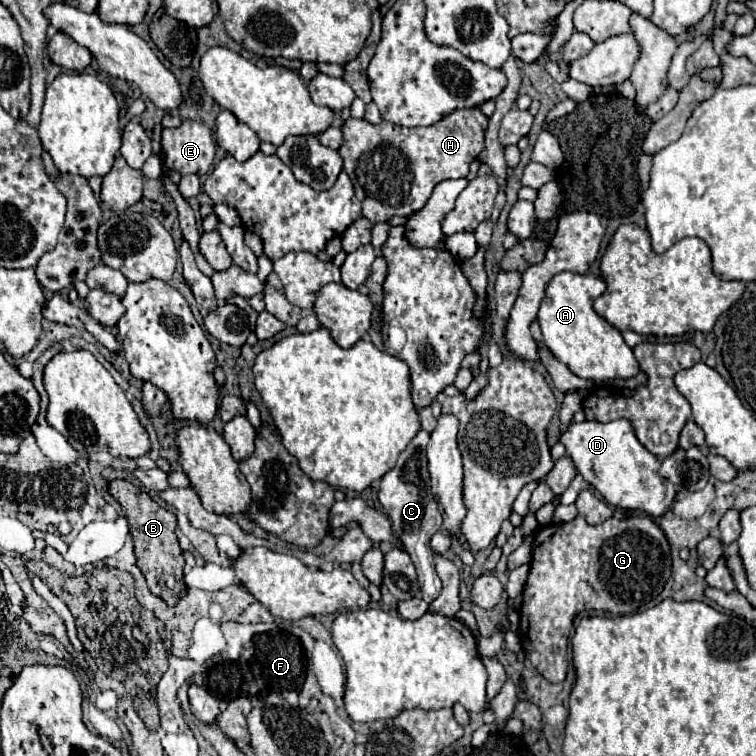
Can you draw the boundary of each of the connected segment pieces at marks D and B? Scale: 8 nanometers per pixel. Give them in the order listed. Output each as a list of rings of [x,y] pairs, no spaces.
[[[621,418],[607,424],[587,420],[581,424],[573,422],[559,440],[565,444],[577,472],[605,498],[605,502],[625,510],[643,510],[651,518],[665,516],[673,510],[677,496],[675,486],[659,474],[661,462],[635,438],[627,420]]]
[[[127,480],[109,482],[109,494],[121,504],[121,508],[125,512],[125,518],[129,520],[131,536],[133,536],[133,542],[135,542],[137,564],[139,564],[139,570],[143,572],[143,576],[147,578],[149,590],[155,596],[163,598],[167,604],[175,606],[187,594],[187,586],[185,586],[185,580],[183,580],[185,558],[183,558],[183,550],[179,548],[179,540],[177,540],[177,534],[175,534],[175,528],[177,528],[175,514],[165,510],[157,502],[153,502],[151,496],[145,490],[133,486]]]

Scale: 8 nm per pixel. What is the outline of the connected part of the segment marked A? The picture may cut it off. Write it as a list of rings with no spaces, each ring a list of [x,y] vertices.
[[[561,272],[549,282],[537,314],[547,348],[579,378],[589,378],[593,382],[631,378],[639,372],[633,350],[625,344],[621,332],[593,310],[595,298],[603,292],[605,280],[599,276]]]

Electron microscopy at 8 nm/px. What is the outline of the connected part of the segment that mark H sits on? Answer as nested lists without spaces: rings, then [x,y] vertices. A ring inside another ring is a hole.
[[[479,108],[455,110],[433,126],[425,128],[405,128],[393,122],[381,120],[379,124],[369,124],[367,120],[349,118],[343,122],[343,144],[339,154],[343,158],[343,170],[355,180],[355,196],[359,196],[363,204],[363,216],[371,222],[387,222],[393,216],[411,216],[427,204],[433,194],[433,188],[443,180],[465,178],[469,174],[471,162],[485,148],[485,132],[489,126],[489,118]]]

